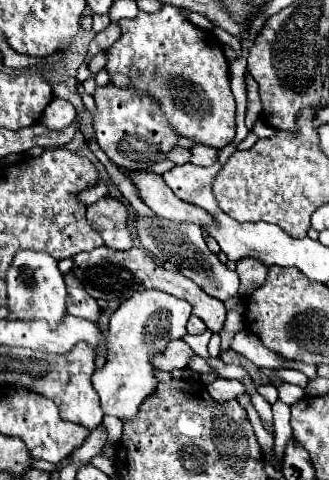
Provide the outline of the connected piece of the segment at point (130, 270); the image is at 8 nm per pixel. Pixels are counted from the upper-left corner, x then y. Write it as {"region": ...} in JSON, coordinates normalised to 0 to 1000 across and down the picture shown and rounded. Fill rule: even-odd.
{"region":[[[295,515],[283,523],[234,527],[222,535],[222,569],[252,590],[258,606],[283,623],[368,631],[368,627],[392,623],[404,610],[416,610],[422,602],[483,602],[483,606],[502,606],[502,610],[520,610],[544,623],[574,627],[581,640],[587,640],[587,656],[617,665],[617,673],[629,677],[635,690],[666,694],[678,685],[684,656],[690,656],[684,631],[617,610],[617,602],[605,602],[581,581],[556,577],[550,569],[508,565],[508,560],[471,552],[471,544],[429,515],[398,515],[386,523],[343,523],[343,519],[325,519],[325,515]]]}

